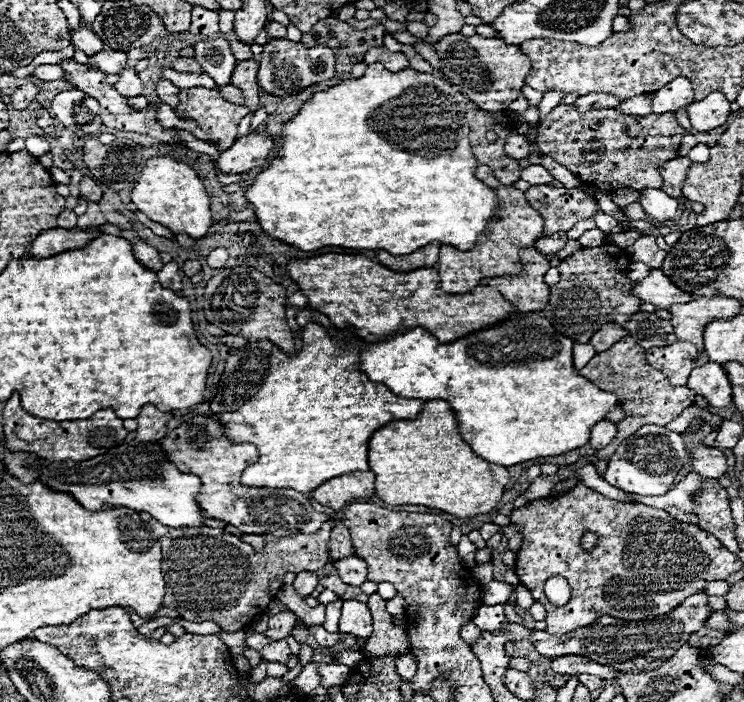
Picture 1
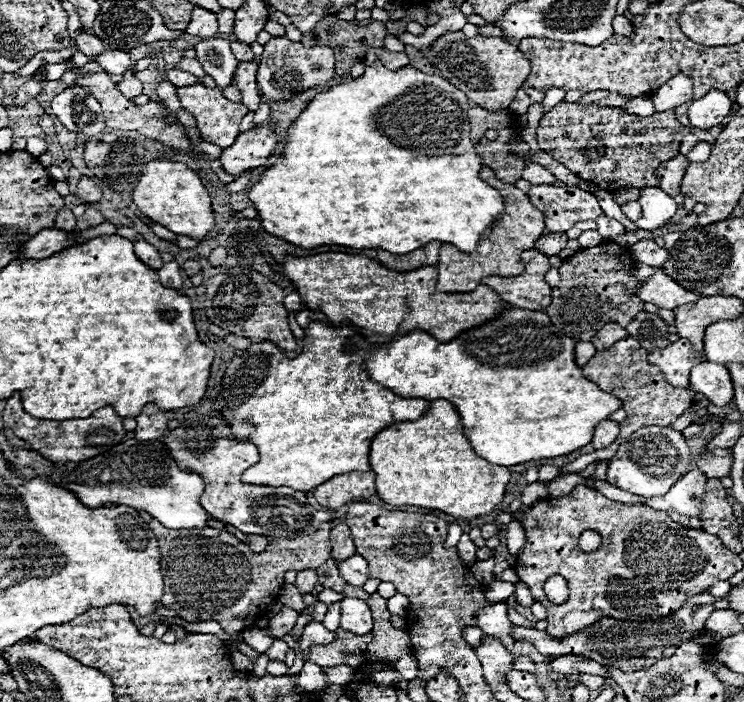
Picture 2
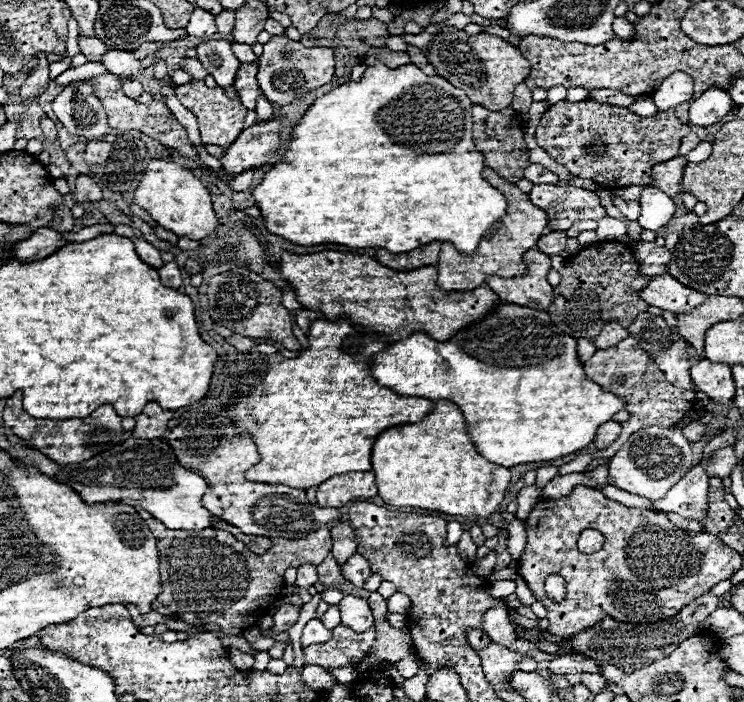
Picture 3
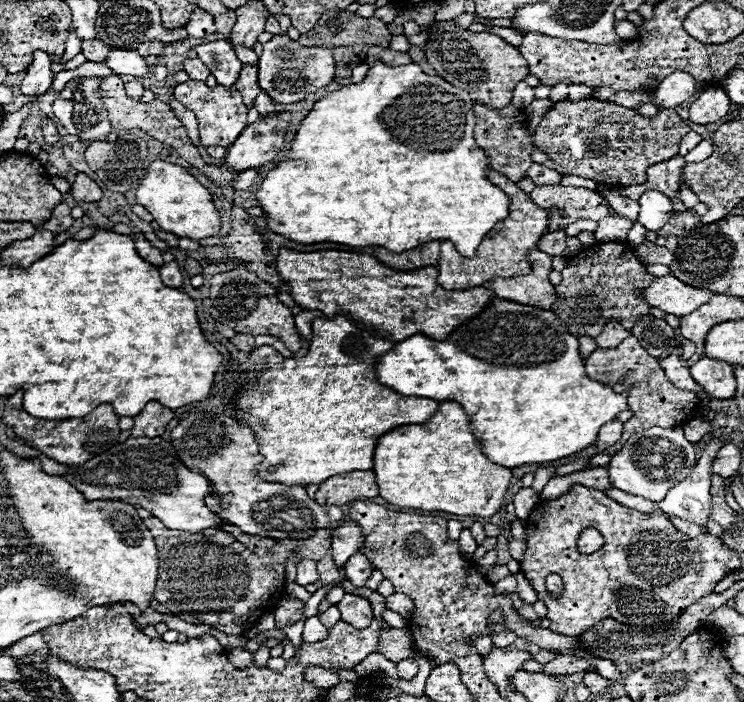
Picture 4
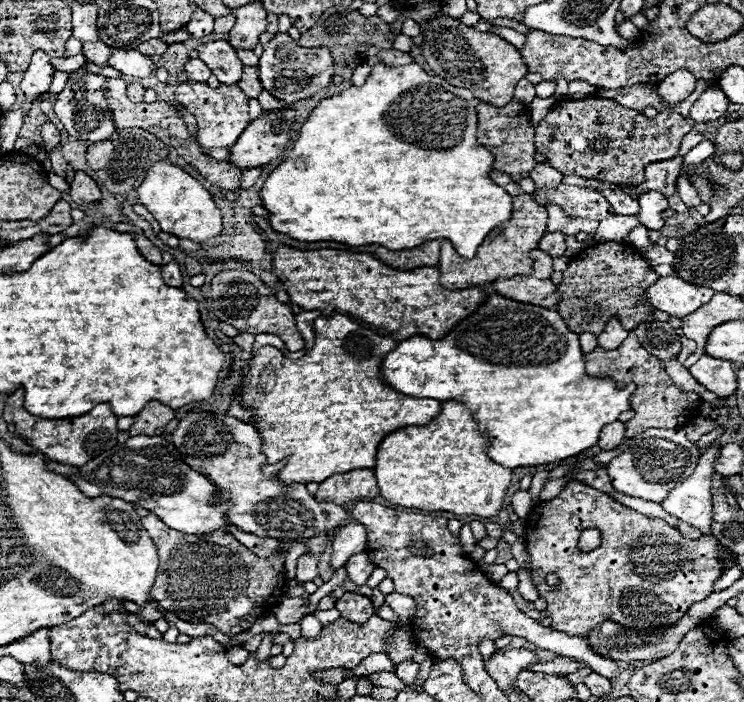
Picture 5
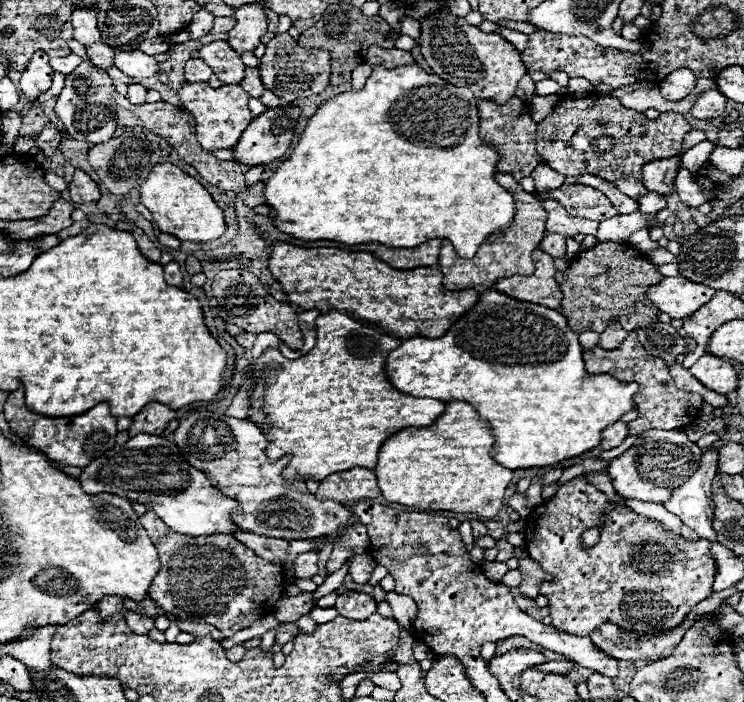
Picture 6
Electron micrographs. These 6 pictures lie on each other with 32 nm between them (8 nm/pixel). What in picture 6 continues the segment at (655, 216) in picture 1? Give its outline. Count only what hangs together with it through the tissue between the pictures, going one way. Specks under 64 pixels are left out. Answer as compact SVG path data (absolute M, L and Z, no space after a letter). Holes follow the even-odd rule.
M654 192L654 194L648 194L648 196L640 202L640 210L652 216L652 226L656 226L656 220L654 220L656 212L660 212L660 210L664 210L664 208L666 208L666 200L664 200L660 194L656 194L656 192Z

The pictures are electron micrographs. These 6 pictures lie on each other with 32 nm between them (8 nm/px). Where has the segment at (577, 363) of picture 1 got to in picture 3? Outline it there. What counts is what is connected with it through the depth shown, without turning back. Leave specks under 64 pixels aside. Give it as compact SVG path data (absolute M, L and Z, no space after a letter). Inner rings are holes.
M590 338L578 340L578 356L580 356L580 362L586 362L586 358L590 358L594 352L596 352L596 346L594 346L594 342Z

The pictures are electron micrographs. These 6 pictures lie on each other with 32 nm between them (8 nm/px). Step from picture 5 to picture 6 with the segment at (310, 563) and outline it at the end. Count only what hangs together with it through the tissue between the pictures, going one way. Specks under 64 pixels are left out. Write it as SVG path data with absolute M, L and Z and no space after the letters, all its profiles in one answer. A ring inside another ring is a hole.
M302 552L296 556L294 560L294 570L296 570L296 578L310 578L314 574L318 574L318 568L316 568L316 562L318 562L318 554L316 552Z

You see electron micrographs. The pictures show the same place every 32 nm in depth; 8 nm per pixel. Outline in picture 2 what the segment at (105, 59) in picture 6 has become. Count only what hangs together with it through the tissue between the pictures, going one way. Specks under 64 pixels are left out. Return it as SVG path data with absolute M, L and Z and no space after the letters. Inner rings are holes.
M78 32L76 36L76 44L80 48L82 54L86 54L90 60L98 58L98 54L102 54L106 50L106 46L102 44L100 38L96 38L94 34L84 34L84 32Z

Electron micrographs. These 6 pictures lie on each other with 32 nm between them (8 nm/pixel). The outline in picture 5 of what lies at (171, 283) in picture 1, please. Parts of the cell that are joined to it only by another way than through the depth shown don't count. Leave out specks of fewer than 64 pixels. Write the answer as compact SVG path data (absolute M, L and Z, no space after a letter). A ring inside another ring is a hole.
M176 262L164 264L162 266L162 274L164 274L164 282L170 286L182 286L182 272L180 266Z

